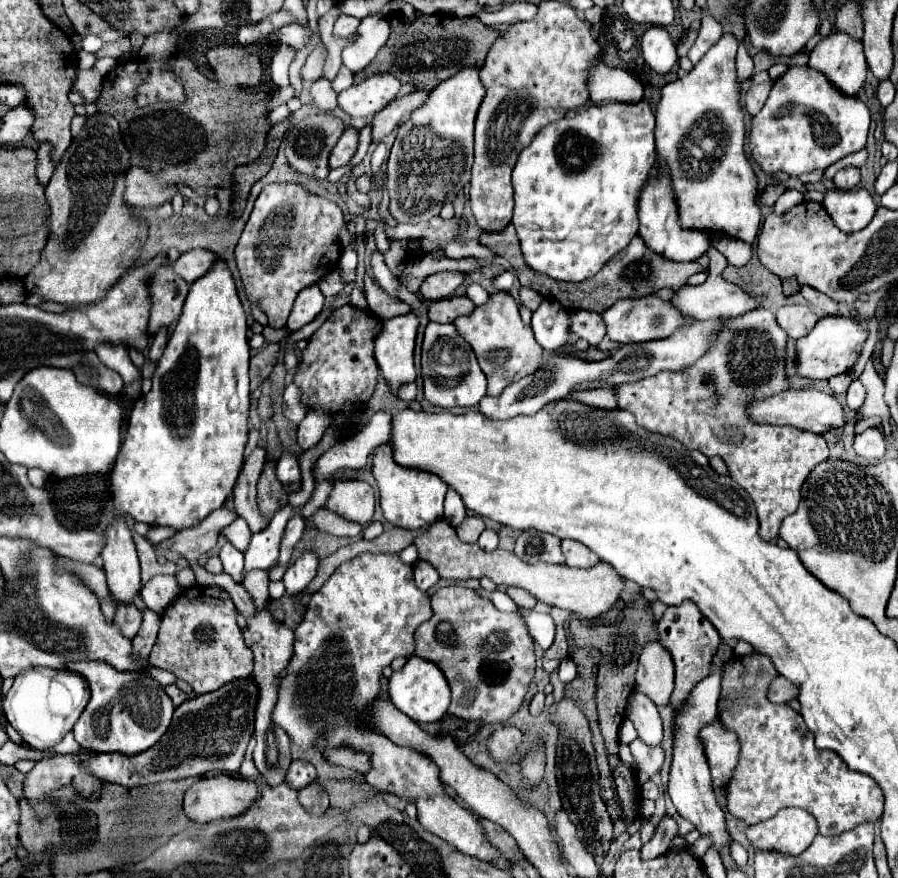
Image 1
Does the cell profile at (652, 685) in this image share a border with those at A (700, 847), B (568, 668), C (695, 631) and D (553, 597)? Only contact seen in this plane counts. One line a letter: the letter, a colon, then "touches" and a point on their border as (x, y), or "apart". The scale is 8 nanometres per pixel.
A: apart
B: apart
C: touches (673, 664)
D: apart

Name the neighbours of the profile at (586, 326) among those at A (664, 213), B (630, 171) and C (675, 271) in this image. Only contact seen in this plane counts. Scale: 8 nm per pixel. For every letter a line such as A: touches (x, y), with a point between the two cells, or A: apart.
A: apart
B: apart
C: touches (586, 310)

